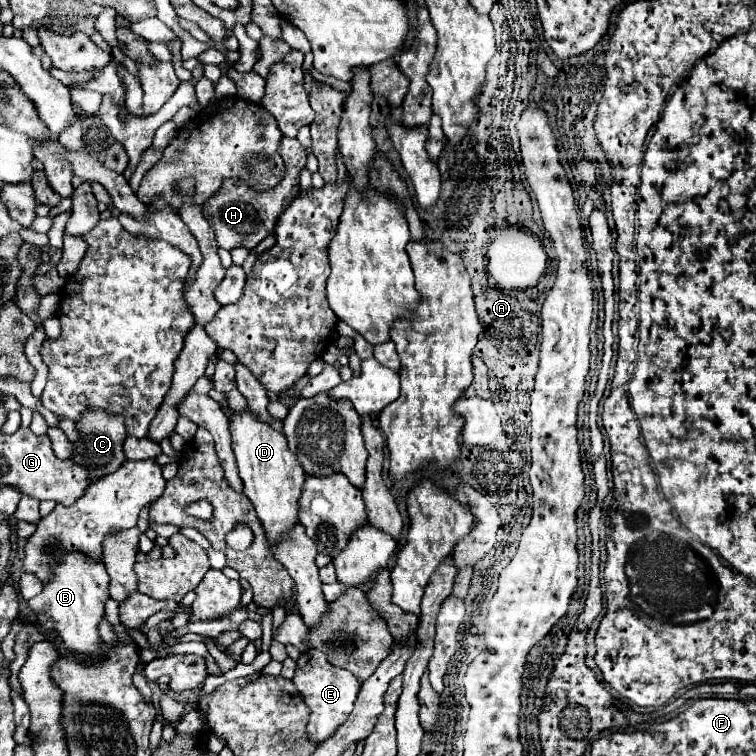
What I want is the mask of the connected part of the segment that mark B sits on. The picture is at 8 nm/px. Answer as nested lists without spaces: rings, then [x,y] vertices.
[[[69,551],[51,567],[51,573],[53,577],[47,581],[43,591],[29,601],[29,609],[35,613],[37,623],[41,623],[43,629],[57,631],[67,649],[97,657],[101,649],[97,623],[103,619],[103,605],[109,599],[109,575],[105,565],[81,551]]]

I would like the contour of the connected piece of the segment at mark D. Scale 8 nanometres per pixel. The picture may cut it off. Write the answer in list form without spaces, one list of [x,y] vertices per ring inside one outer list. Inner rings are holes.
[[[249,409],[229,415],[229,431],[231,431],[231,449],[237,457],[239,475],[245,483],[245,495],[255,505],[255,511],[263,523],[269,547],[273,547],[285,531],[289,531],[297,523],[299,513],[299,495],[305,483],[305,471],[293,451],[287,447],[287,437],[283,431],[273,429],[269,423],[259,421],[255,413]]]

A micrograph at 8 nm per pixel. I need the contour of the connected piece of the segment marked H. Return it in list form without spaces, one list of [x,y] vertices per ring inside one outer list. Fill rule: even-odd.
[[[283,137],[281,139],[281,155],[285,159],[287,173],[275,189],[265,191],[265,193],[257,193],[257,191],[251,191],[249,187],[245,187],[239,181],[225,181],[219,195],[205,201],[205,205],[203,205],[205,207],[205,217],[211,221],[211,227],[215,231],[219,247],[223,247],[223,249],[233,249],[233,247],[253,249],[267,235],[271,235],[271,231],[275,229],[279,213],[285,211],[285,205],[289,201],[293,201],[293,197],[297,197],[297,193],[299,193],[299,173],[307,165],[307,149],[297,139]]]

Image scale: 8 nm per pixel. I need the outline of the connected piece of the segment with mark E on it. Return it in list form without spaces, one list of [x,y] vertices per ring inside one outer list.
[[[307,649],[305,653],[301,653],[293,683],[311,709],[307,733],[315,743],[321,743],[327,737],[331,737],[337,731],[337,727],[349,717],[349,713],[353,711],[353,703],[357,699],[357,693],[361,689],[361,681],[351,671],[333,667],[329,661],[325,661],[325,655],[315,649]]]

